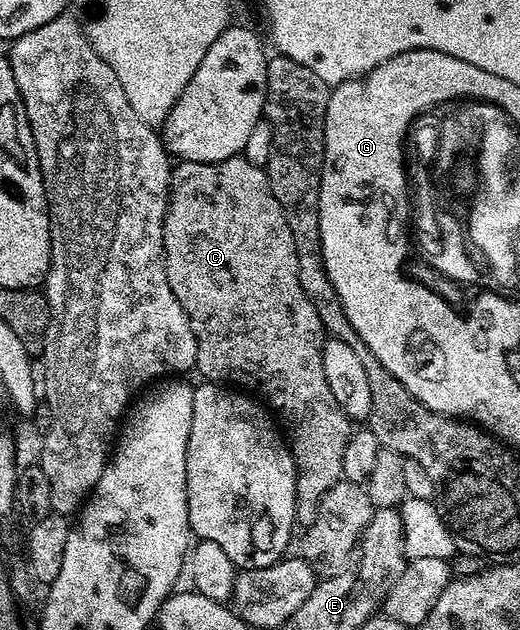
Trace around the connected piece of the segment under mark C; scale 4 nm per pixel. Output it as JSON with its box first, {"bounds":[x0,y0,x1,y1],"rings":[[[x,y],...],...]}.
{"bounds":[162,154,352,526],"rings":[[[242,154],[215,164],[201,164],[191,160],[175,163],[170,174],[170,201],[166,203],[162,259],[166,261],[168,286],[172,290],[172,294],[176,294],[180,306],[184,306],[194,331],[194,337],[196,337],[196,346],[198,347],[196,372],[202,375],[203,381],[221,382],[223,385],[233,386],[235,389],[245,390],[250,394],[257,394],[273,409],[284,429],[284,436],[289,443],[290,452],[294,456],[294,465],[298,475],[294,519],[302,526],[316,522],[316,514],[320,512],[320,502],[324,498],[324,494],[328,494],[328,490],[332,490],[332,486],[336,486],[343,479],[344,446],[348,446],[350,441],[352,421],[349,416],[344,414],[344,410],[340,410],[340,402],[336,402],[336,398],[332,398],[332,390],[328,387],[328,378],[324,378],[324,358],[322,357],[324,329],[316,306],[310,301],[308,294],[304,294],[304,286],[300,286],[300,270],[296,262],[296,246],[292,238],[292,230],[288,226],[280,202],[276,202],[276,194],[272,194],[272,186],[270,179],[266,176],[265,167],[261,164],[253,164]]]}

